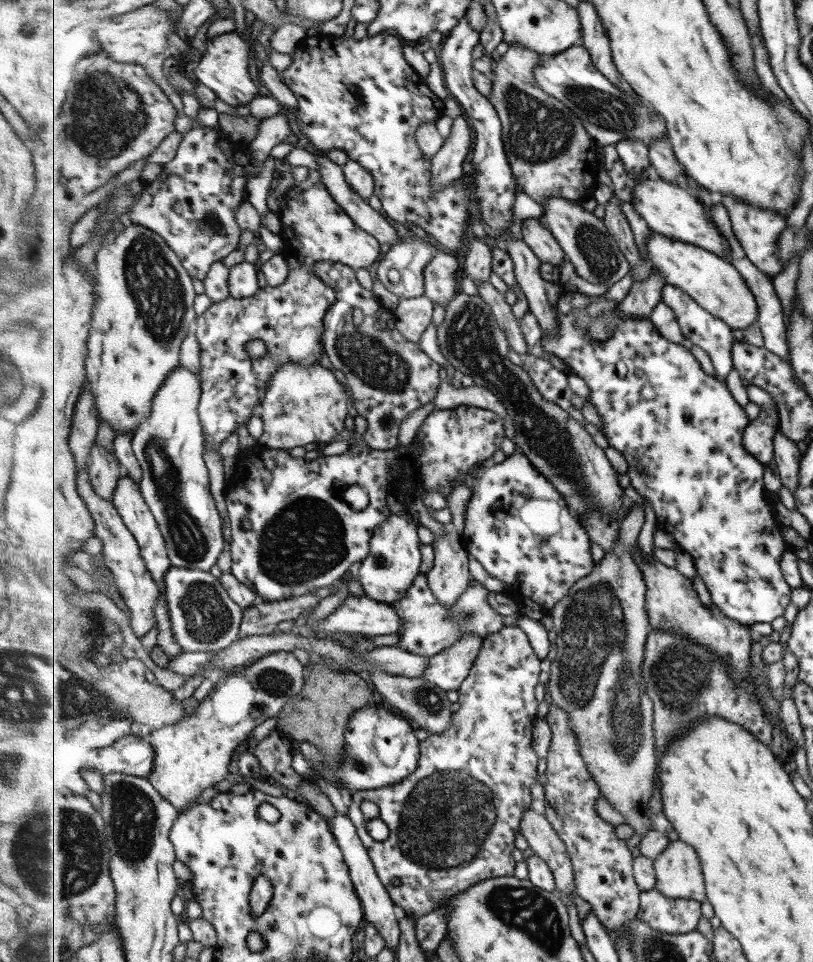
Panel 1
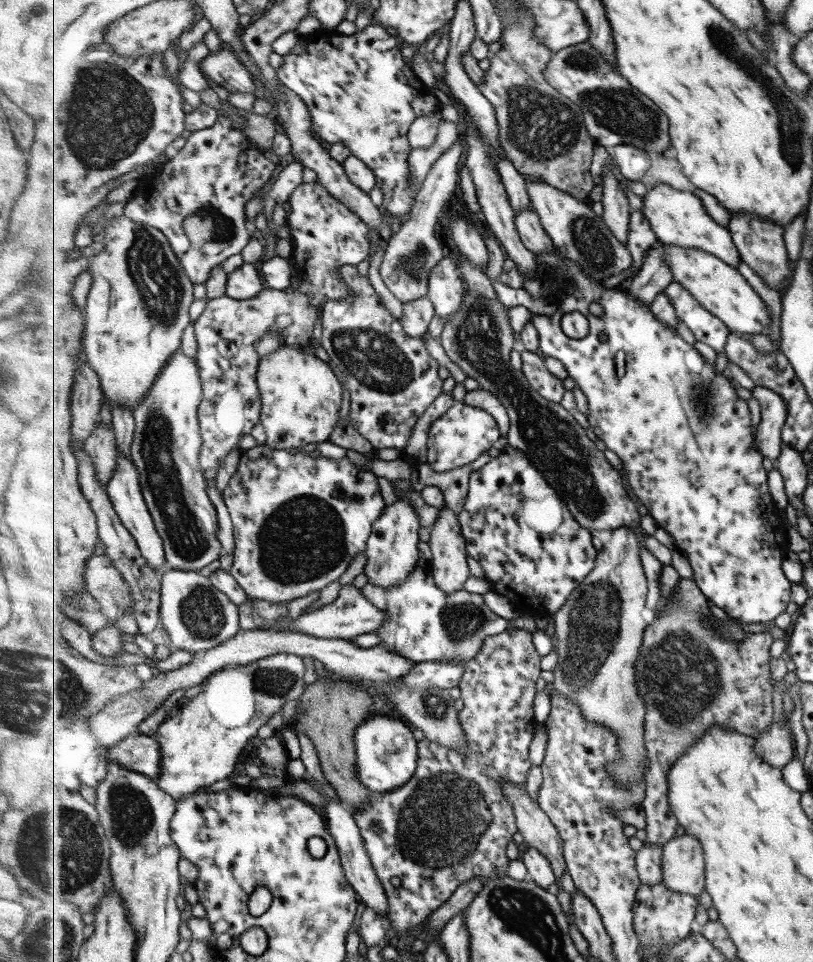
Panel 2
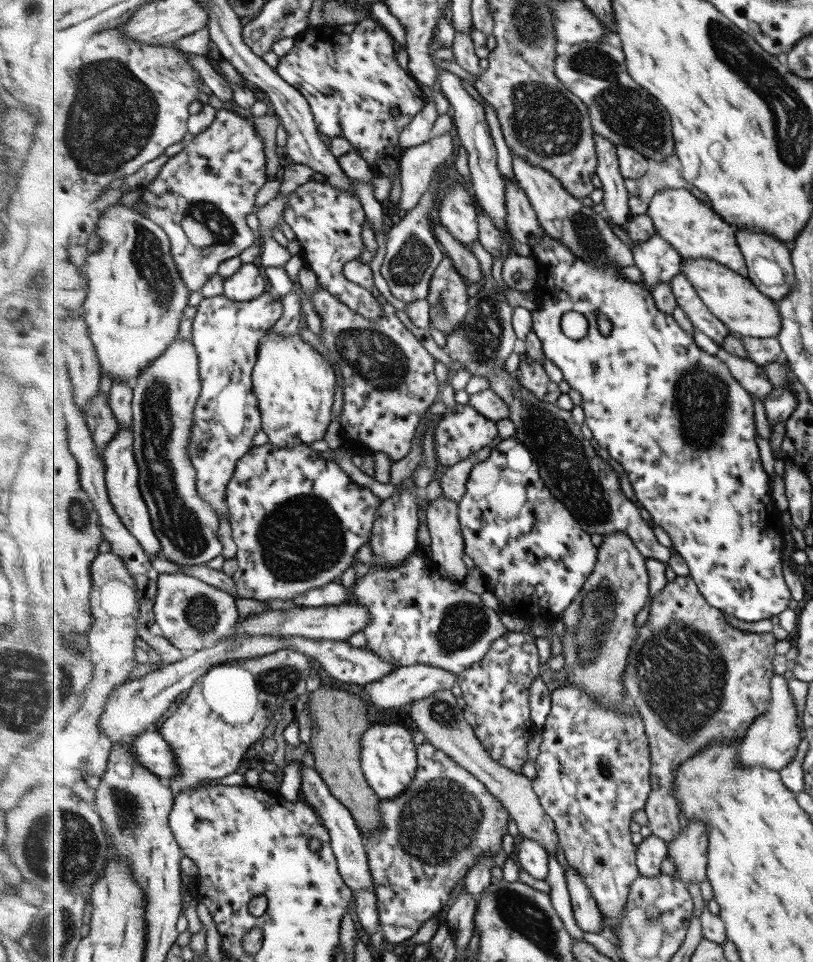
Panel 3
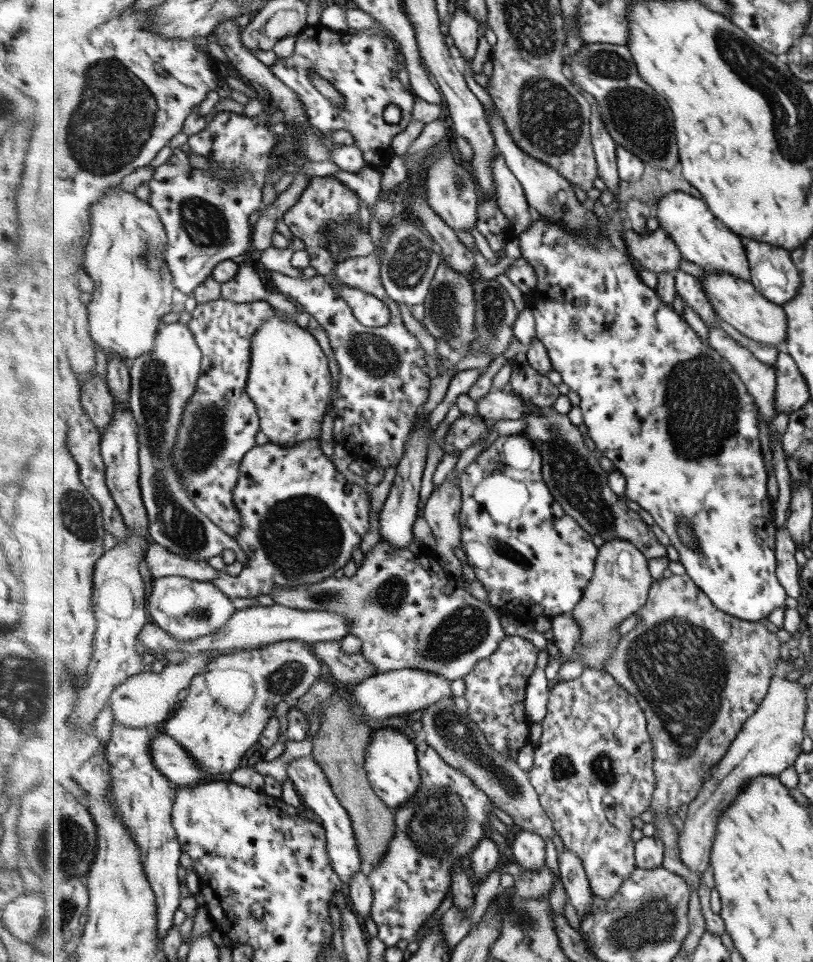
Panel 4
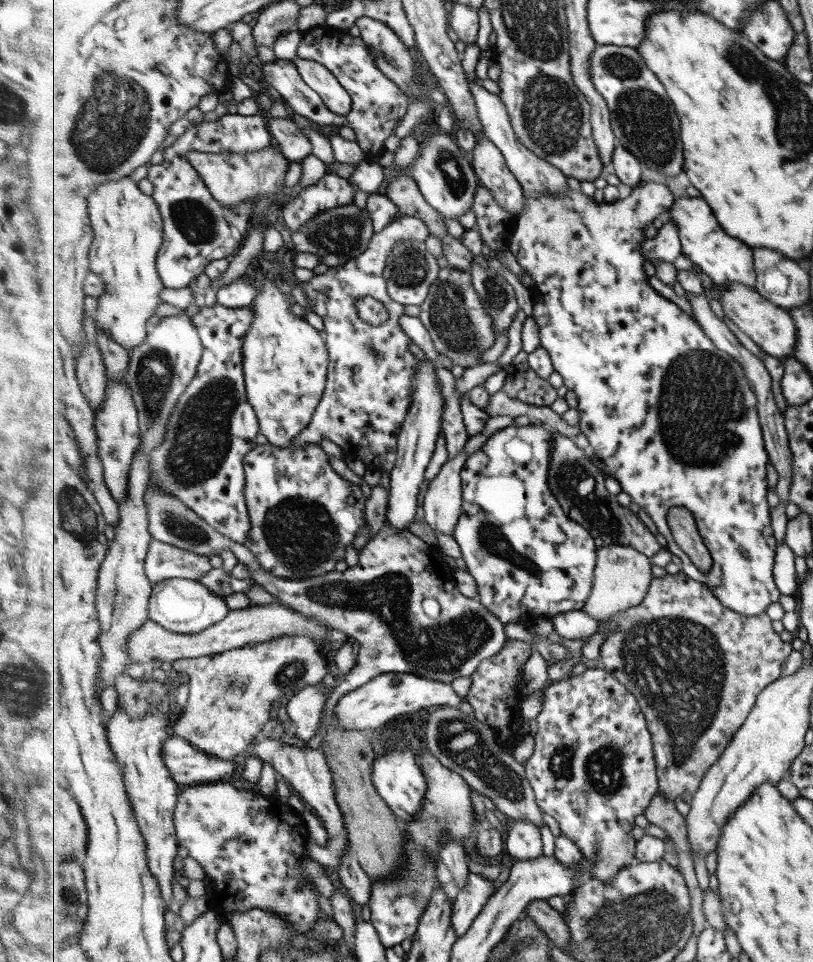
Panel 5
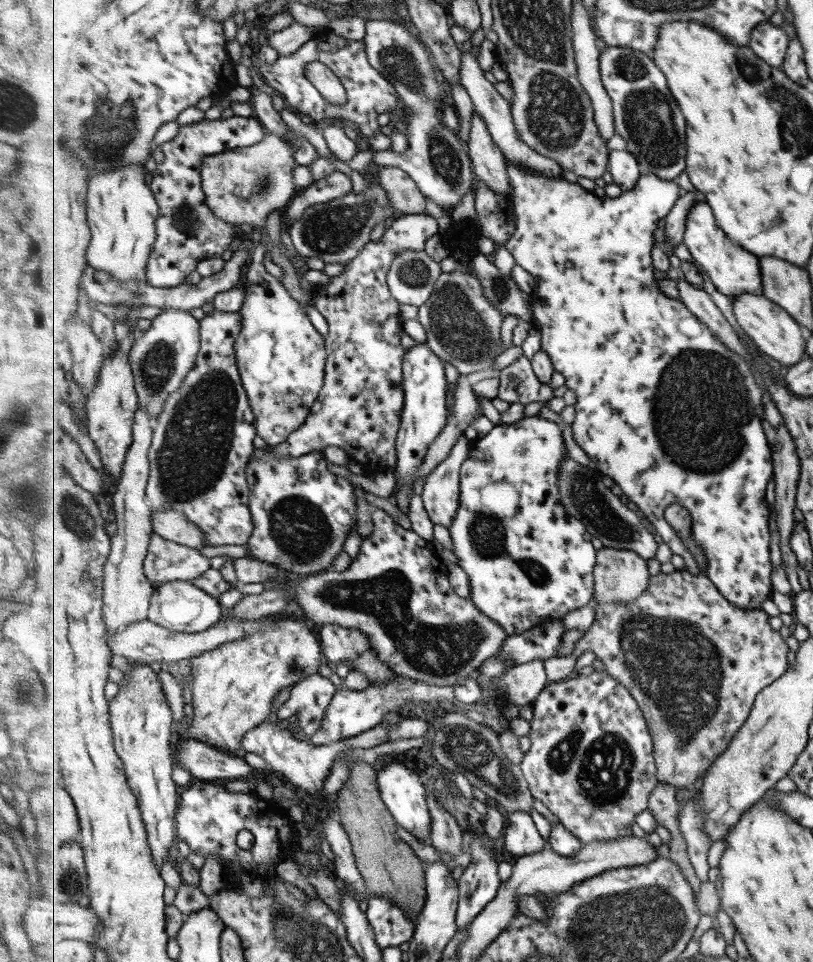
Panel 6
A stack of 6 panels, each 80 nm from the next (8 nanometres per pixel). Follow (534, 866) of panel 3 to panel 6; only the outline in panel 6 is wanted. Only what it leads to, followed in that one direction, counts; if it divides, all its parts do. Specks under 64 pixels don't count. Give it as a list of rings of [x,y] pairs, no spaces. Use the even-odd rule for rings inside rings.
[[[522,810],[510,814],[503,840],[505,850],[516,857],[529,856],[547,846],[533,818]]]

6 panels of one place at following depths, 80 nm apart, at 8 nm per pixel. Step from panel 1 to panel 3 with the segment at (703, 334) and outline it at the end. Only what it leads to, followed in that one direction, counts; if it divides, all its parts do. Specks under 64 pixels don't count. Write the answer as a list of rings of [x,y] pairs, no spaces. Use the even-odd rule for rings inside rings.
[[[679,274],[671,281],[671,287],[679,307],[687,315],[693,327],[704,333],[717,346],[725,344],[730,338],[728,326],[709,310],[707,304],[703,303],[701,295],[695,291],[691,281],[685,275]]]

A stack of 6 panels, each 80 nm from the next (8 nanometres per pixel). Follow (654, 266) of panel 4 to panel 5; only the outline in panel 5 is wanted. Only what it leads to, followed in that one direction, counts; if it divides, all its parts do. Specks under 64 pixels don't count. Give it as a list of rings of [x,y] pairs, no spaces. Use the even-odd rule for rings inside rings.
[[[672,218],[659,229],[652,240],[647,239],[642,242],[642,253],[650,262],[651,260],[675,262],[681,256],[682,251],[680,232]]]

